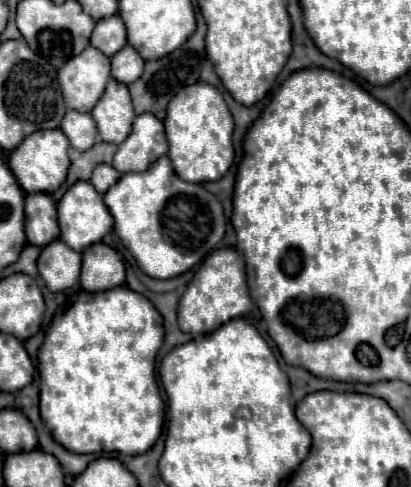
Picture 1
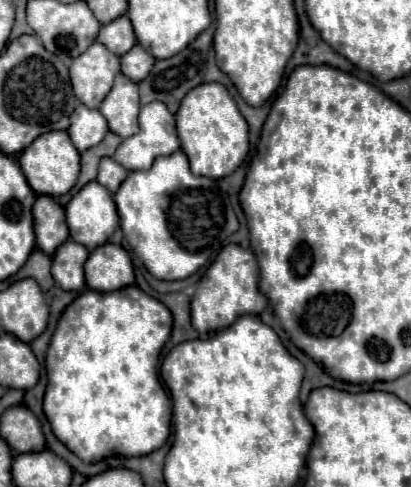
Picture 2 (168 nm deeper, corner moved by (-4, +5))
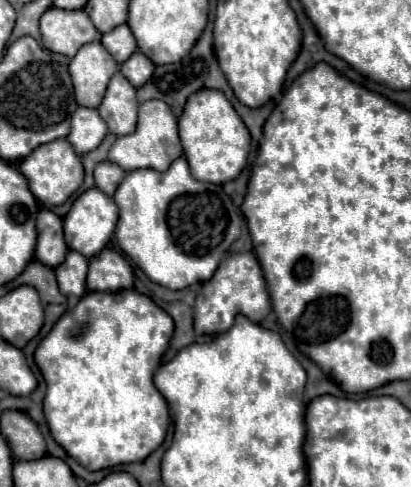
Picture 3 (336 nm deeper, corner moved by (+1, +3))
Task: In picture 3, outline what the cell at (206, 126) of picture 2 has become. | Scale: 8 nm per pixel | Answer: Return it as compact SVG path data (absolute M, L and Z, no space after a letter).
M201 89L197 91L197 95L191 95L187 99L183 115L179 117L179 137L191 167L191 175L205 183L223 185L227 181L233 181L241 175L247 163L251 135L221 91Z

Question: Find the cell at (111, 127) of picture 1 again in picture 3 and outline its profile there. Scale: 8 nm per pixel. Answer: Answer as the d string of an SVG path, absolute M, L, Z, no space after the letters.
M115 73L109 81L103 103L99 105L99 115L105 119L107 127L115 135L129 135L137 125L137 97L135 87L121 75Z

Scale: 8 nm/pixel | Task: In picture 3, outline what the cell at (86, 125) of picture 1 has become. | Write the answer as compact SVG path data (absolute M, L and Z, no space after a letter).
M77 107L71 119L71 133L67 137L67 141L73 145L77 155L85 155L97 149L105 135L107 135L107 127L99 111L89 107Z

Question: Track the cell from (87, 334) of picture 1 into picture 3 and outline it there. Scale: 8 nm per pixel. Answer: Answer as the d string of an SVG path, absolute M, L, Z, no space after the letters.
M135 289L87 293L53 325L51 333L35 349L35 363L47 383L43 413L51 435L87 471L143 461L163 443L169 429L169 407L153 385L153 373L169 347L173 329L173 319Z

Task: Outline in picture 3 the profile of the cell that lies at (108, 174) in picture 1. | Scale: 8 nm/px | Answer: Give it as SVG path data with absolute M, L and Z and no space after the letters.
M103 161L95 167L95 187L107 195L115 193L115 189L119 187L123 177L125 177L125 171L121 167L117 167L115 163Z

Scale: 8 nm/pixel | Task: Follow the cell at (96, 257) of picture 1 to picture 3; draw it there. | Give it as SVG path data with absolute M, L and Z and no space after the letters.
M103 249L89 261L89 291L121 291L133 287L133 269L117 251Z

